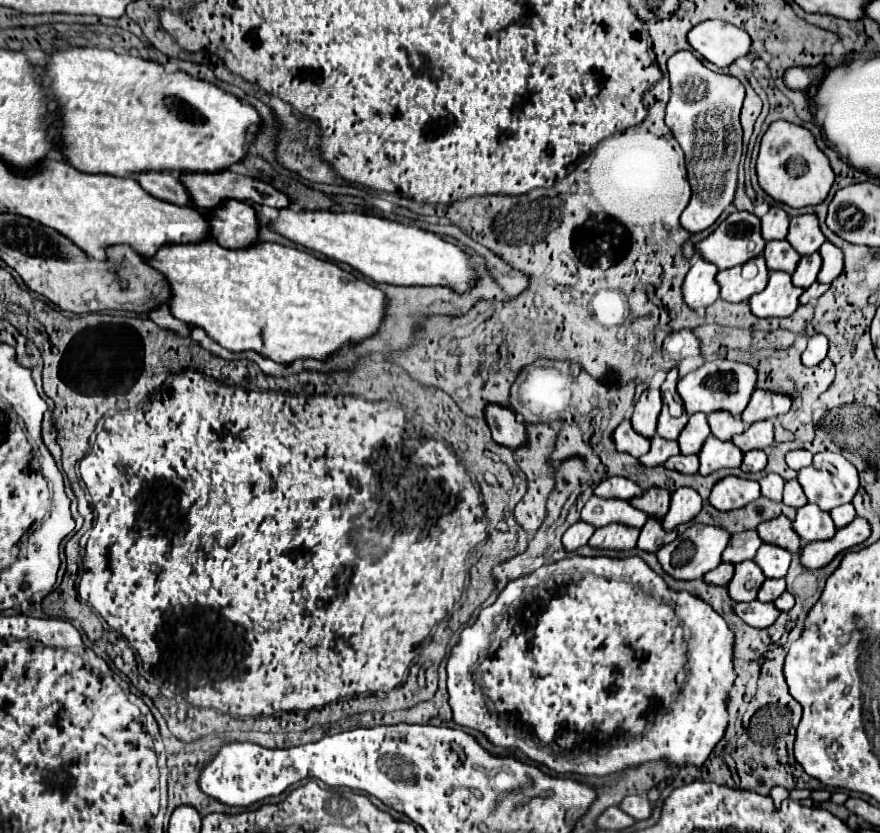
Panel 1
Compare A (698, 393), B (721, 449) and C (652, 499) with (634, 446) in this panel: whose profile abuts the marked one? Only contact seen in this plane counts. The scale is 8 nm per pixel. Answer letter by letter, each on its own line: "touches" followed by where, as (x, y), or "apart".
A: apart
B: apart
C: apart

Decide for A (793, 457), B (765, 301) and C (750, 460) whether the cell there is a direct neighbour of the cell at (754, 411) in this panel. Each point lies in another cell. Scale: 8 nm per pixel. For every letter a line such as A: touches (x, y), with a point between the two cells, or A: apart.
A: apart
B: apart
C: apart

